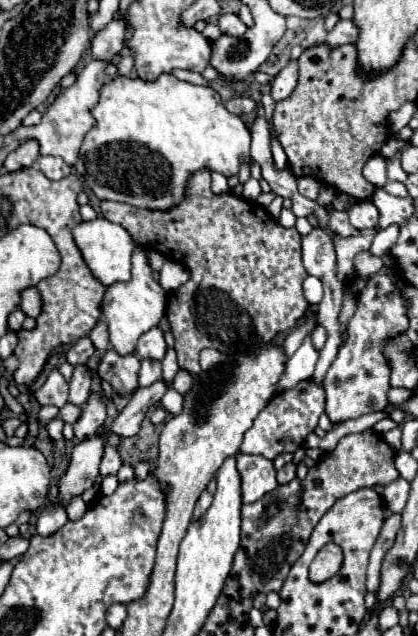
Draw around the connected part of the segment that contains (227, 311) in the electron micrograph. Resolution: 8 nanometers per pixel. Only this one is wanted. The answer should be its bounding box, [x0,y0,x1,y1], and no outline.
[100,170,310,376]

